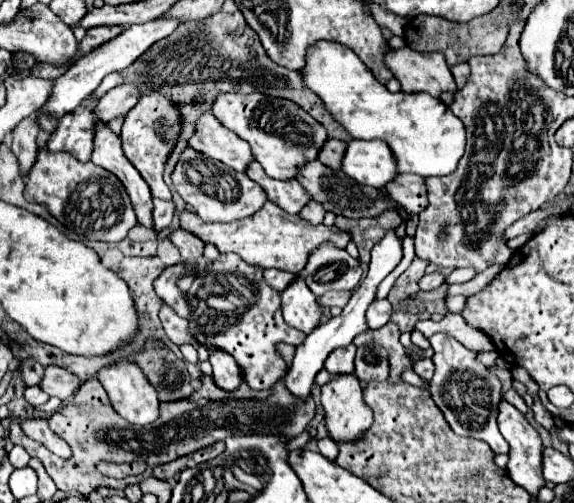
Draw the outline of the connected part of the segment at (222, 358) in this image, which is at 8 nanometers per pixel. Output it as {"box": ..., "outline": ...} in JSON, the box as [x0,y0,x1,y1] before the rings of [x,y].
{"box":[209,351,241,391],"outline":[[[211,351],[209,363],[213,365],[213,381],[225,391],[235,391],[241,385],[241,373],[235,359],[225,351]]]}

